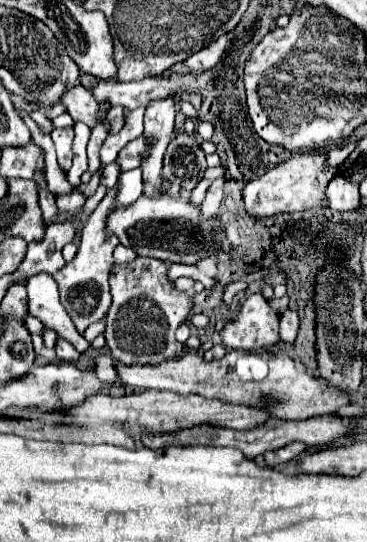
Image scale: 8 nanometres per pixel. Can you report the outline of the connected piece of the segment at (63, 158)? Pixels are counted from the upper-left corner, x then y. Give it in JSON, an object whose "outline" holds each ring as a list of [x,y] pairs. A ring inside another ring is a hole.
{"outline":[[[65,127],[65,129],[53,129],[51,137],[55,141],[57,147],[57,161],[59,167],[69,171],[71,167],[71,159],[73,159],[73,127]]]}

